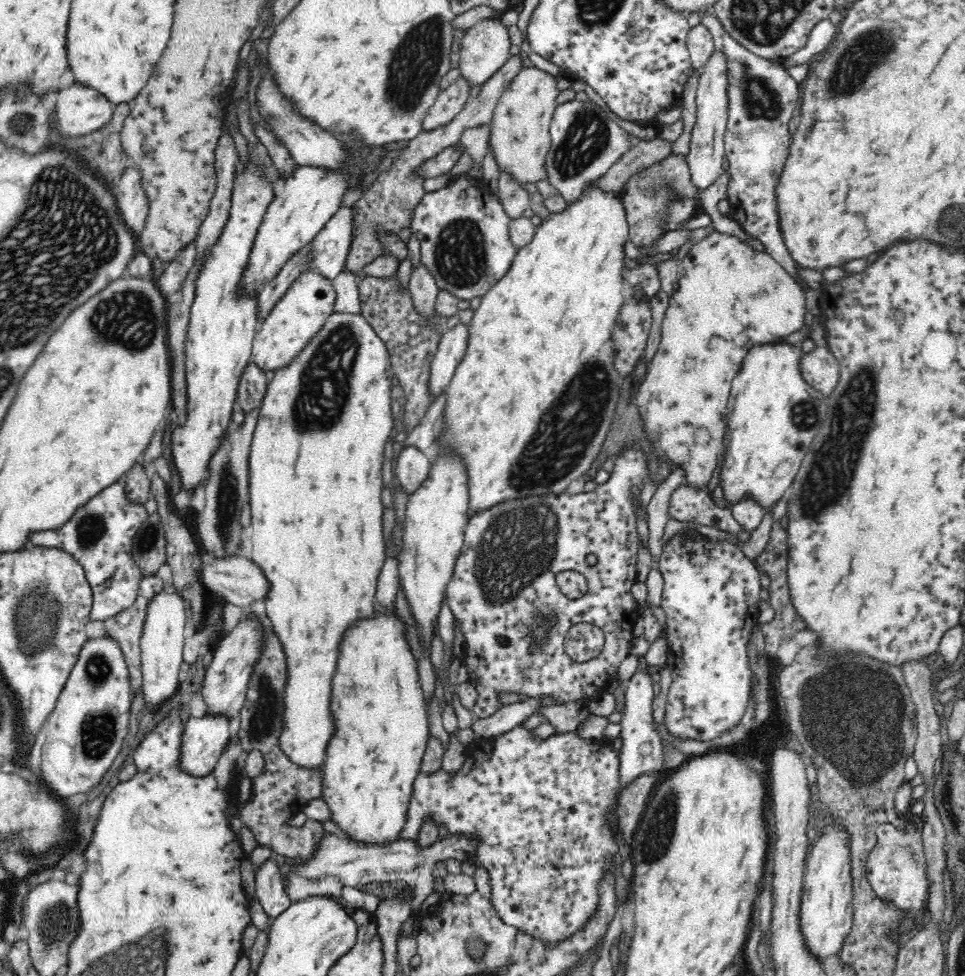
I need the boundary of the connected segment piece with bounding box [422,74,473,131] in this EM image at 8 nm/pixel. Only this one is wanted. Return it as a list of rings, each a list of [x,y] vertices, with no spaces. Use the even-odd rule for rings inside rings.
[[[460,75],[450,86],[440,90],[435,101],[429,106],[428,112],[422,120],[424,131],[432,130],[446,124],[450,124],[458,112],[464,110],[468,102],[468,94],[472,83]]]

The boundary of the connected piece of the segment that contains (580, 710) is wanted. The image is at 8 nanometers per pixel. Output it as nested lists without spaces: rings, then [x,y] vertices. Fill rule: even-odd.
[[[581,700],[540,708],[538,713],[553,726],[554,734],[575,733],[578,725],[590,715],[587,703]]]

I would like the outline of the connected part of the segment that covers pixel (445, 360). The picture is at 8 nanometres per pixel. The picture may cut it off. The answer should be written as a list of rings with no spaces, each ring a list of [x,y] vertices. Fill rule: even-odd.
[[[459,322],[440,338],[432,368],[430,368],[430,391],[436,396],[446,392],[458,364],[464,360],[470,342],[468,324]]]

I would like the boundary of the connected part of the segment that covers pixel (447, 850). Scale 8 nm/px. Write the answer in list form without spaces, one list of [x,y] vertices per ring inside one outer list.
[[[326,833],[319,845],[318,852],[308,862],[297,863],[291,866],[291,872],[304,876],[304,878],[320,879],[325,876],[338,876],[346,887],[356,885],[370,885],[380,882],[403,882],[413,892],[411,911],[416,914],[422,910],[424,900],[432,894],[434,889],[435,864],[440,860],[453,859],[466,861],[472,856],[474,841],[468,841],[464,837],[447,836],[430,849],[418,849],[414,841],[395,840],[387,843],[364,843],[352,839],[340,839]]]

